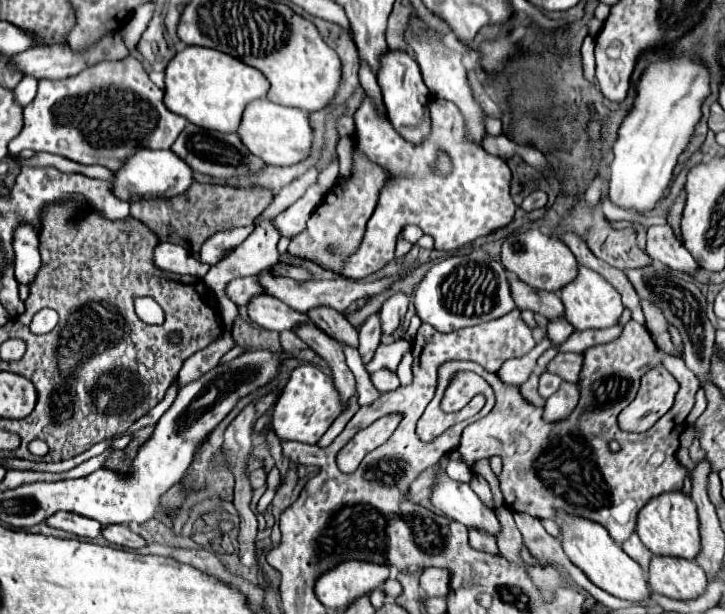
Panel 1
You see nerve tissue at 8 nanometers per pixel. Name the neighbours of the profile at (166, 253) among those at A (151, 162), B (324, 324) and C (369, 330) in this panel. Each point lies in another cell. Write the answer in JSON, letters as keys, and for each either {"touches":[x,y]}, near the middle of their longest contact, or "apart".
{"A":"apart","B":"apart","C":"apart"}

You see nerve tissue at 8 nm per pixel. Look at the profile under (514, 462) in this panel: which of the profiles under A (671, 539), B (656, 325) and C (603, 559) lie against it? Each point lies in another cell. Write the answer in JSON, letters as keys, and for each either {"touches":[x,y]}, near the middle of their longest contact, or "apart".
{"A":{"touches":[648,501]},"B":{"touches":[657,346]},"C":{"touches":[591,521]}}

